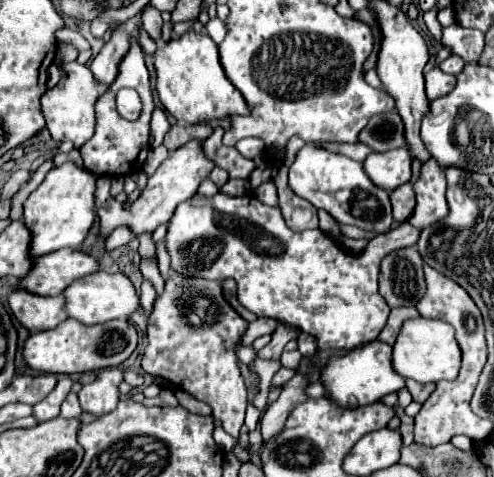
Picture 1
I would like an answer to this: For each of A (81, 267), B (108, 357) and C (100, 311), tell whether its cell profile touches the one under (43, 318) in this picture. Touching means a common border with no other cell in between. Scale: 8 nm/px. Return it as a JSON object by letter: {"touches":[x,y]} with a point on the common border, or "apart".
{"A":{"touches":[37,293]},"B":{"touches":[51,327]},"C":{"touches":[64,306]}}

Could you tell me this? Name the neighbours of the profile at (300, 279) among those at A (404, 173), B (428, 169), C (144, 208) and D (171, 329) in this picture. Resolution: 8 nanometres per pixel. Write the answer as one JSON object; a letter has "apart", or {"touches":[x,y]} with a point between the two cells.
{"A":"apart","B":{"touches":[414,226]},"C":{"touches":[180,203]},"D":{"touches":[193,276]}}

